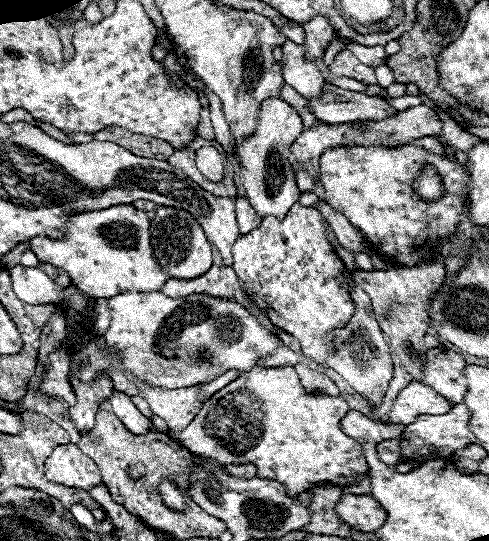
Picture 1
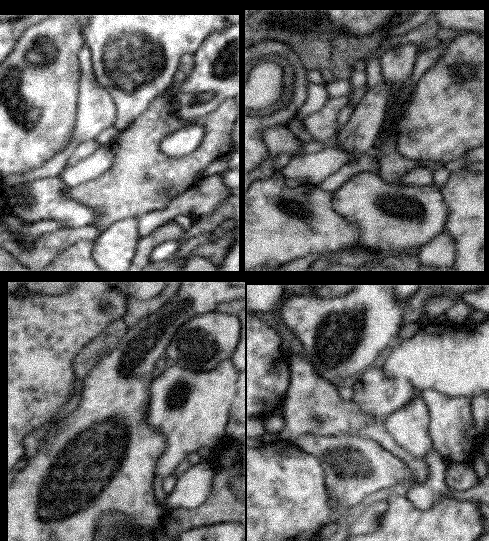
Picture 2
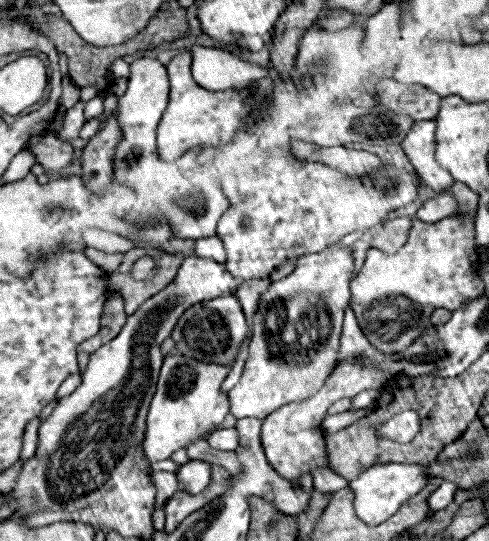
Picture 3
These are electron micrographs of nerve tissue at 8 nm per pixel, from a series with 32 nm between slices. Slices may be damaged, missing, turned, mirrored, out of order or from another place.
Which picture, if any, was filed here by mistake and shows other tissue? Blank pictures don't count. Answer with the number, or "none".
none

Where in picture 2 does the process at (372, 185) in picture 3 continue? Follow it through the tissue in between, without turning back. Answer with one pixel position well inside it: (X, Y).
(270, 499)

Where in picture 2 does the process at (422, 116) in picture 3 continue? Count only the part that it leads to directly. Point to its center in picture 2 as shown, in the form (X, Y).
(378, 396)

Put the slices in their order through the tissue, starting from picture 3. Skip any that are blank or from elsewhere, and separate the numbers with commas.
3, 1, 2

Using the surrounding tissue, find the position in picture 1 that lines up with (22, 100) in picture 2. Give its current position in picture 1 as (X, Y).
(178, 331)

